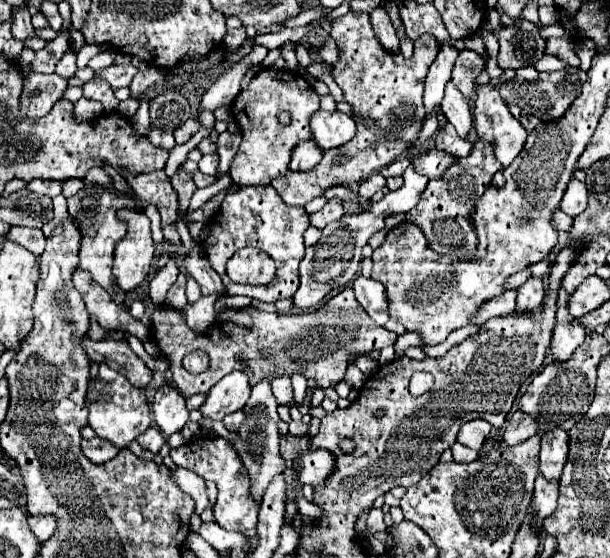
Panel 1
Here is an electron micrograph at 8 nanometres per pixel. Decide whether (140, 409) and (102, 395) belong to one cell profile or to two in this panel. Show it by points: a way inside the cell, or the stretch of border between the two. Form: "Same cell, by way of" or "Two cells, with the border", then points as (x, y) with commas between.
Same cell, by way of (139, 410), (123, 416)

